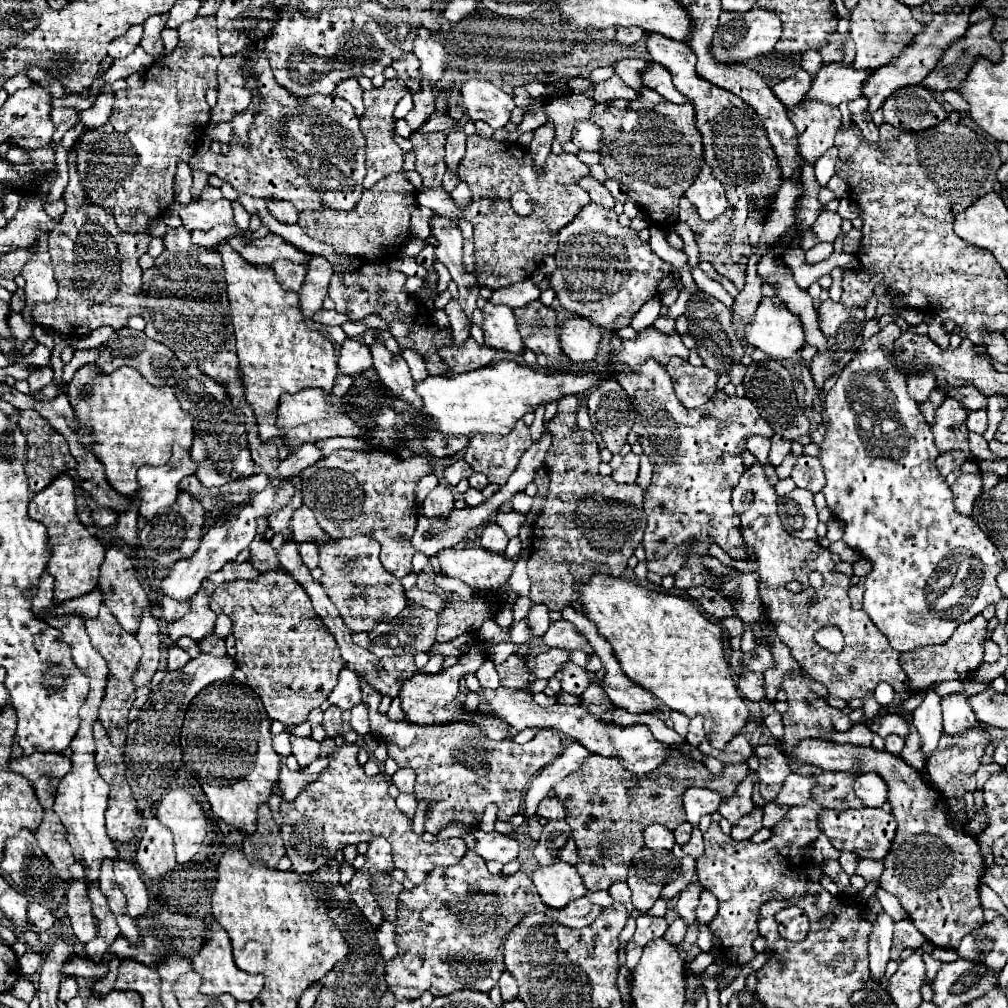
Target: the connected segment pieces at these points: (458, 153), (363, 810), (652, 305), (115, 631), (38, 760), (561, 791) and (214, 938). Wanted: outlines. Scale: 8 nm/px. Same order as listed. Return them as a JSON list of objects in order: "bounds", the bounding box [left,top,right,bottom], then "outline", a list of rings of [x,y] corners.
[{"bounds":[445,130,465,170],"outline":[[[455,130],[447,134],[447,144],[445,144],[445,162],[449,170],[457,170],[457,164],[461,162],[461,158],[465,156],[465,132],[463,130]]]},{"bounds":[281,744,465,886],"outline":[[[343,744],[339,749],[329,756],[329,766],[321,772],[321,780],[309,784],[295,802],[281,802],[281,818],[283,818],[283,828],[281,836],[287,848],[287,856],[293,862],[295,872],[315,872],[321,866],[325,866],[331,858],[335,858],[337,850],[349,846],[349,844],[359,844],[359,842],[369,842],[373,836],[383,836],[389,840],[393,848],[393,862],[399,870],[405,872],[405,876],[417,886],[425,880],[425,876],[437,868],[437,866],[453,866],[457,864],[463,854],[465,854],[465,844],[461,838],[449,838],[445,842],[423,842],[421,836],[413,832],[413,822],[395,806],[395,800],[389,796],[387,788],[387,778],[383,774],[377,776],[365,776],[363,766],[357,762],[358,746],[355,744]]]},{"bounds":[631,296,661,330],"outline":[[[655,296],[653,300],[649,300],[649,304],[645,304],[637,316],[633,316],[633,322],[631,322],[631,328],[633,330],[641,330],[641,328],[647,328],[655,322],[655,318],[659,316],[659,308],[661,308],[661,298]]]},{"bounds":[85,604,141,748],"outline":[[[105,604],[101,606],[101,612],[95,620],[85,620],[85,628],[87,628],[87,634],[91,636],[93,648],[97,648],[97,652],[105,658],[105,662],[109,666],[107,692],[105,692],[105,700],[99,708],[99,720],[101,720],[103,728],[107,728],[107,736],[109,736],[111,744],[121,748],[127,740],[127,726],[129,726],[129,720],[125,714],[129,712],[131,702],[135,700],[135,686],[131,682],[131,676],[137,670],[139,658],[141,658],[141,646],[139,646],[135,634],[127,634],[125,630],[121,630],[115,616],[105,608]]]},{"bounds":[9,752,71,782],"outline":[[[35,752],[29,756],[11,758],[9,768],[11,768],[11,772],[17,772],[17,774],[29,778],[29,782],[35,782],[41,776],[63,778],[71,768],[71,760],[61,754],[53,754],[53,752],[45,752],[45,754]]]},{"bounds":[553,752,749,892],"outline":[[[673,752],[673,756],[657,768],[657,772],[645,776],[625,770],[617,758],[591,754],[577,772],[553,786],[555,798],[567,812],[565,822],[571,826],[571,836],[579,850],[577,872],[583,878],[585,888],[589,892],[597,892],[607,890],[613,882],[627,882],[627,870],[633,856],[643,848],[641,832],[649,824],[657,822],[665,822],[667,828],[677,828],[685,820],[683,792],[689,786],[715,790],[725,800],[733,796],[737,784],[741,784],[747,774],[749,766],[747,762],[741,762],[725,766],[723,776],[717,778],[709,774],[703,764],[697,764],[697,760],[689,760],[689,756],[681,756],[681,752]]]},{"bounds":[193,930,265,1002],"outline":[[[217,930],[217,932],[209,932],[205,936],[205,948],[201,948],[201,952],[197,954],[197,960],[193,960],[193,970],[203,978],[201,984],[201,992],[207,996],[219,996],[223,992],[233,994],[235,1000],[241,1002],[253,1002],[259,994],[259,990],[265,984],[265,978],[261,974],[245,974],[243,970],[239,970],[233,962],[233,954],[231,954],[231,940],[227,936],[225,930]]]}]

